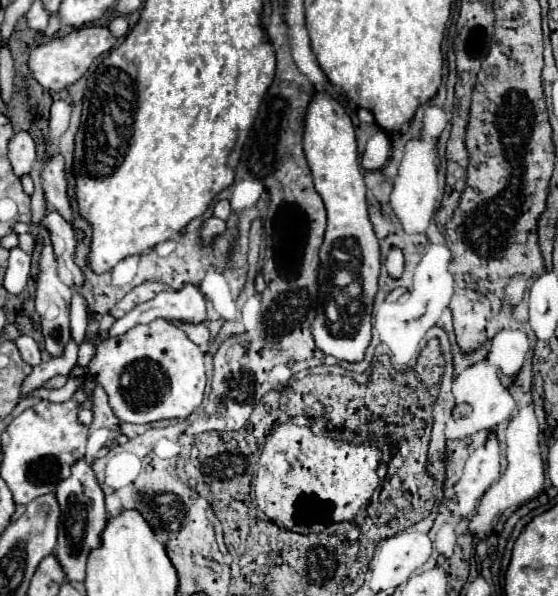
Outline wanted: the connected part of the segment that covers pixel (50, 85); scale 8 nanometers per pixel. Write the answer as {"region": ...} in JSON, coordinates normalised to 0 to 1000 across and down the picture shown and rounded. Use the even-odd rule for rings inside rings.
{"region":[[[149,44],[149,47],[127,50],[124,57],[116,57],[109,64],[91,64],[88,70],[66,77],[52,94],[52,114],[77,148],[109,154],[109,151],[131,144],[156,121],[163,104],[174,94],[195,87],[206,77],[206,70],[210,70],[210,64],[195,54],[192,44]]]}

